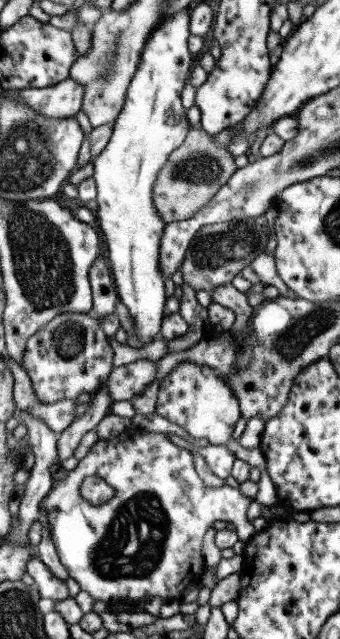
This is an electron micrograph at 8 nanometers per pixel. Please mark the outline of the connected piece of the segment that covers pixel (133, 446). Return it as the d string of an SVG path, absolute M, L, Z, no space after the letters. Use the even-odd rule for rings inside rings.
M127 429L118 434L118 438L114 442L114 448L112 448L112 437L104 439L104 442L95 442L86 453L86 456L77 462L74 469L66 472L65 479L62 482L53 479L50 490L40 500L39 510L45 512L46 528L48 528L48 534L50 534L50 540L52 540L52 544L55 546L59 561L66 568L67 576L73 578L79 584L80 591L87 592L94 601L107 602L111 599L124 599L127 602L140 602L140 598L148 600L154 596L158 598L174 598L176 596L178 598L188 584L200 586L200 577L206 568L202 554L200 553L204 533L208 528L211 528L213 522L223 521L224 523L232 523L234 525L239 545L248 541L255 533L252 524L248 523L245 515L246 509L248 509L248 505L252 503L252 500L253 498L246 498L244 494L240 494L238 488L230 488L230 486L226 485L222 488L208 488L208 486L204 486L198 475L196 475L194 461L192 461L190 452L179 445L172 444L172 441L168 440L167 436L164 436L162 433L140 432L134 429ZM88 476L98 476L108 486L112 487L113 496L108 502L90 505L79 496L79 487L82 480Z

